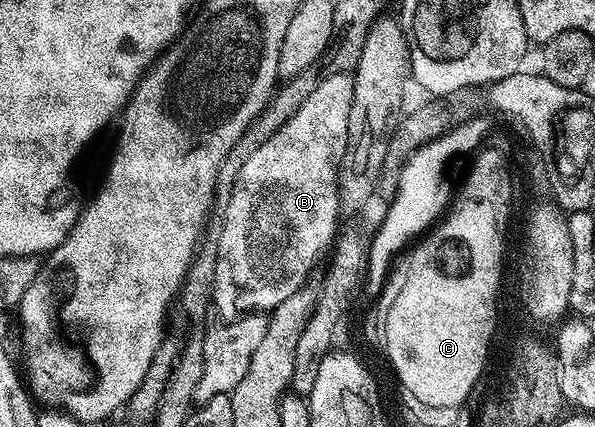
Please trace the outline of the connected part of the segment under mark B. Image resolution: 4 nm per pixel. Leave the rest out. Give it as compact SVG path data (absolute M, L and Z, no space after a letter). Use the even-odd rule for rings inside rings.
M345 71L343 73L327 74L318 83L318 87L314 87L310 99L306 99L306 103L302 103L302 107L298 107L295 115L273 137L266 139L266 143L262 143L262 147L258 147L258 151L254 151L254 155L250 155L250 159L246 159L246 167L242 167L242 171L234 183L234 191L230 195L230 203L222 210L224 222L220 225L220 241L217 240L215 242L216 266L214 267L214 283L212 284L213 290L216 291L220 291L220 288L227 281L232 285L240 284L240 293L248 300L242 307L244 313L267 314L269 310L276 309L278 303L286 303L286 299L290 299L290 295L294 295L294 291L298 291L298 287L302 287L304 282L309 280L309 277L313 274L311 271L316 265L316 260L324 252L324 256L329 252L330 246L338 233L336 223L340 217L342 218L338 171L342 163L342 155L346 151L346 135L350 127L350 105L352 103L354 103L354 79L352 78L352 73Z

